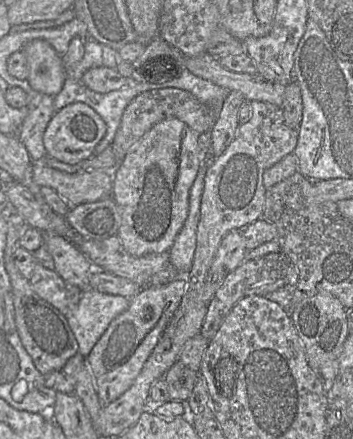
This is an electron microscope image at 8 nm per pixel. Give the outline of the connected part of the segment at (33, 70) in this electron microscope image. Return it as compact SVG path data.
M33 39L22 47L27 63L27 81L30 87L54 97L63 88L66 68L60 56L50 43L43 39Z

